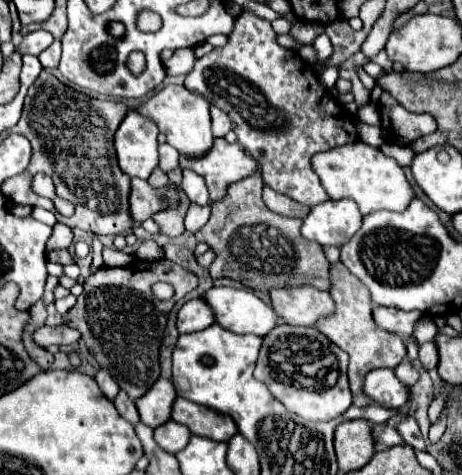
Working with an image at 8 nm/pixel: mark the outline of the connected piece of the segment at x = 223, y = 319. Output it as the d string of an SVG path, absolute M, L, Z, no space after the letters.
M213 287L205 299L213 307L217 323L233 333L265 337L277 325L273 307L247 288Z

